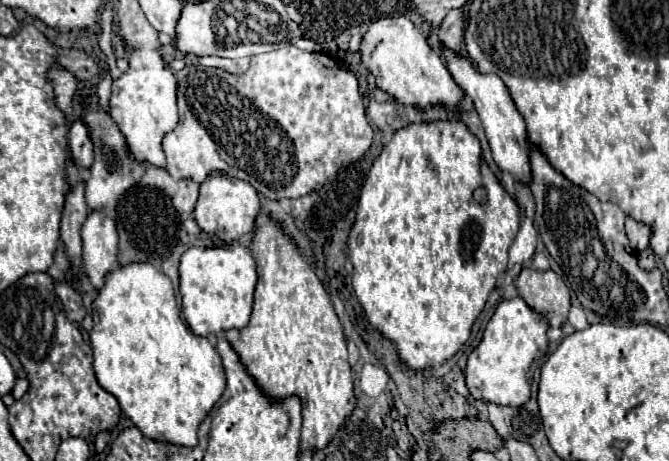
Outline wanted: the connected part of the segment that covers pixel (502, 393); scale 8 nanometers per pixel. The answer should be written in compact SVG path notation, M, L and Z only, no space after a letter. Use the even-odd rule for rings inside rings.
M523 298L503 300L489 320L479 346L469 354L465 384L473 398L499 406L523 406L531 398L531 364L547 352L547 322Z

